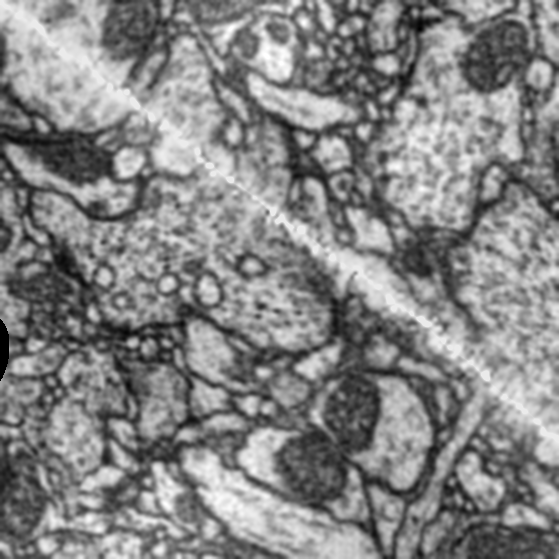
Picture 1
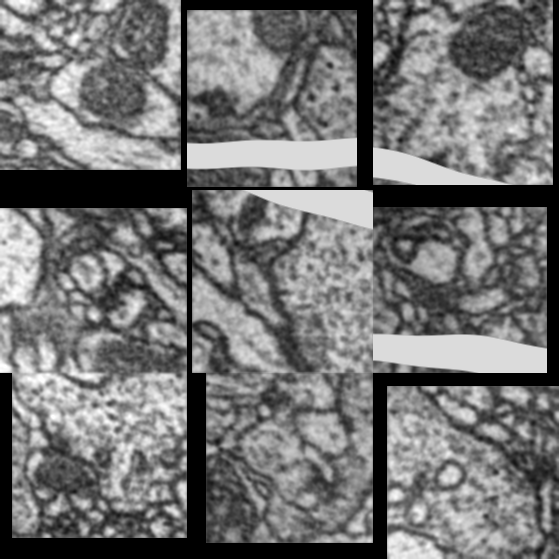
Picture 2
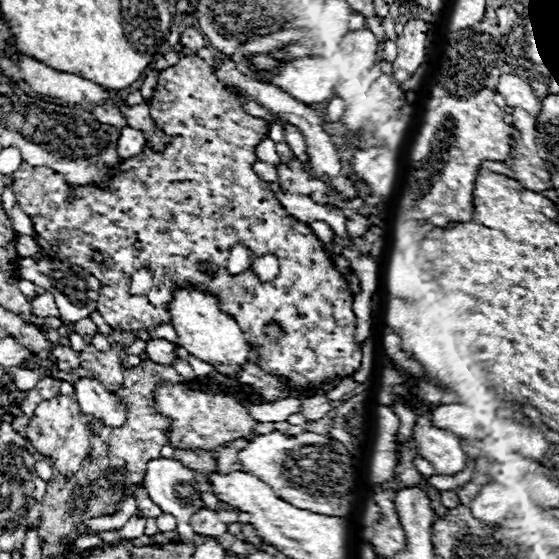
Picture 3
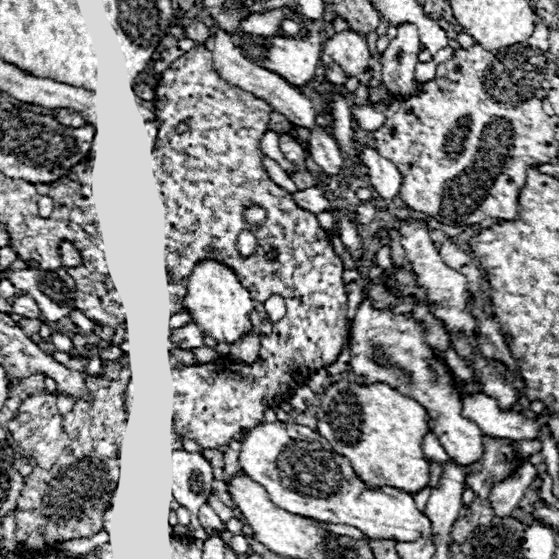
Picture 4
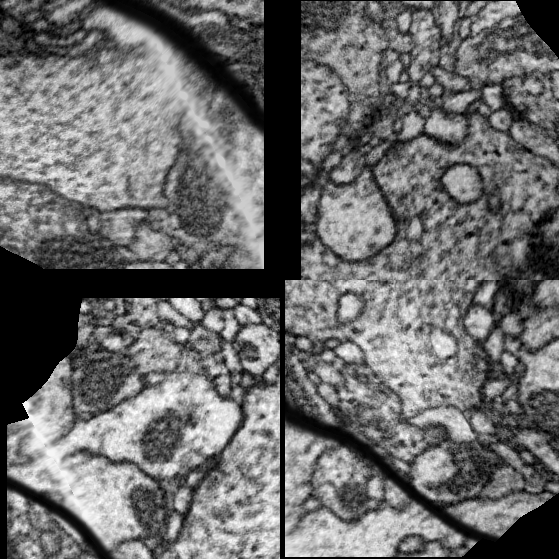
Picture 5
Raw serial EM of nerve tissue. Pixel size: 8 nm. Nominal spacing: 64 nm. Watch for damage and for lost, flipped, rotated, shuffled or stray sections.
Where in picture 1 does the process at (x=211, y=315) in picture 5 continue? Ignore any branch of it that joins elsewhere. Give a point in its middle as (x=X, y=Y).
(x=210, y=528)

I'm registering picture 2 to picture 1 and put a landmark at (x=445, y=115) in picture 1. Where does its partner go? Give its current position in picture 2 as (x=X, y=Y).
(x=443, y=98)

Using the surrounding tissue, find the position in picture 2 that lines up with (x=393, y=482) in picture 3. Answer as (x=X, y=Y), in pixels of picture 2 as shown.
(x=40, y=302)

